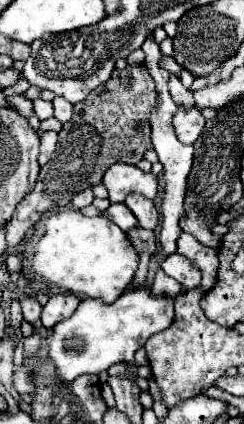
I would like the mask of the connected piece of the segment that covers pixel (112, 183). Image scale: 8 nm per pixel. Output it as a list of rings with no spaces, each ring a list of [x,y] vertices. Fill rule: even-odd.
[[[115,163],[107,169],[103,185],[109,191],[111,203],[123,203],[131,193],[139,193],[147,199],[153,199],[157,193],[157,177],[153,173],[143,173],[139,167],[123,163]]]

